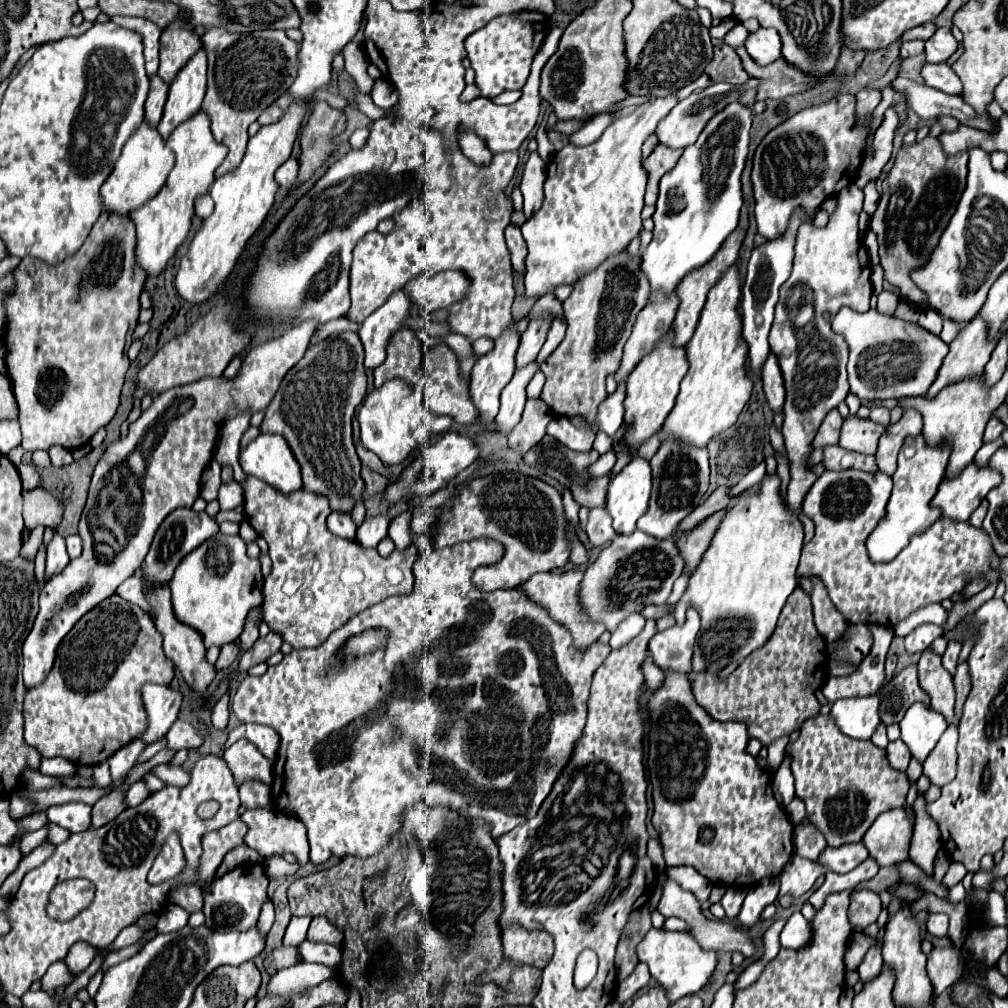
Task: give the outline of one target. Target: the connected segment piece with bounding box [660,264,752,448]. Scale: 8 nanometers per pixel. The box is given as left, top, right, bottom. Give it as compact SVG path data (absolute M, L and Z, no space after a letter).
M738 264L728 268L724 276L708 292L706 306L702 310L700 322L692 340L686 344L690 370L680 384L680 394L676 406L668 414L660 436L672 434L678 440L704 448L714 436L728 430L740 416L742 408L750 400L752 380L746 374L748 344L742 340L742 316L738 312L742 296L742 280L738 274Z

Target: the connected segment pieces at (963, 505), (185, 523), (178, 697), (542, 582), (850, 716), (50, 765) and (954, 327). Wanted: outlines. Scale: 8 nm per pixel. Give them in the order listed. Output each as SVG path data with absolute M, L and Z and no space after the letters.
M970 462L958 476L944 478L932 506L942 510L942 516L966 522L974 508L986 498L992 488L1000 486L1000 474L990 466L978 466Z
M178 508L172 514L168 514L166 520L160 524L160 528L154 536L154 542L144 558L144 564L142 564L144 590L148 590L150 584L168 584L172 580L176 566L182 562L182 558L186 554L190 554L194 548L198 548L204 540L212 538L214 534L218 534L218 524L206 512L196 514L190 508Z
M144 684L140 692L142 692L148 724L138 740L150 746L166 738L170 726L176 722L182 704L182 694L172 690L170 686L158 686L158 684Z
M568 570L568 572L542 572L542 574L534 574L526 584L518 586L520 592L524 592L530 600L542 604L546 610L550 610L550 616L564 624L574 638L574 646L576 648L588 648L590 642L596 642L596 634L601 635L605 631L602 623L594 622L588 618L588 614L582 610L580 604L580 580L582 580L582 572L580 570Z
M880 694L868 698L836 700L832 704L832 718L838 728L852 740L870 740L880 724Z
M44 758L40 764L40 772L50 776L72 776L76 772L76 766L66 758Z
M944 320L944 328L940 332L940 338L944 338L946 344L950 344L962 328L964 328L964 324L958 324L958 322L952 322L952 320Z

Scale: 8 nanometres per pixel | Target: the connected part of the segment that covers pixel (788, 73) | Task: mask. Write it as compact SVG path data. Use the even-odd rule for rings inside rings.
M744 46L736 48L736 54L742 60L744 70L748 72L748 76L758 78L758 90L756 90L756 100L780 100L786 98L790 94L798 94L804 90L812 90L814 80L806 74L802 74L796 68L790 68L790 64L786 64L782 58L768 64L768 66L758 66L746 52Z

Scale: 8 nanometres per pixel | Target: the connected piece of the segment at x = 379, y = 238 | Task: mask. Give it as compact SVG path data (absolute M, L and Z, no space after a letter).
M432 132L428 144L424 146L424 158L428 164L428 176L424 184L424 192L412 200L406 208L392 216L394 228L390 234L368 232L354 248L354 262L350 272L350 296L352 306L348 318L362 324L368 314L382 306L394 290L400 290L402 284L414 280L416 276L434 276L442 270L460 270L468 276L470 288L468 294L448 308L446 324L450 332L466 336L470 342L478 338L496 338L502 330L512 322L510 306L514 302L514 278L512 278L512 264L510 254L504 242L504 228L510 224L512 214L512 200L504 194L506 186L510 184L516 164L518 152L502 152L494 154L488 166L476 166L470 162L458 148L452 144L444 144L440 132Z

